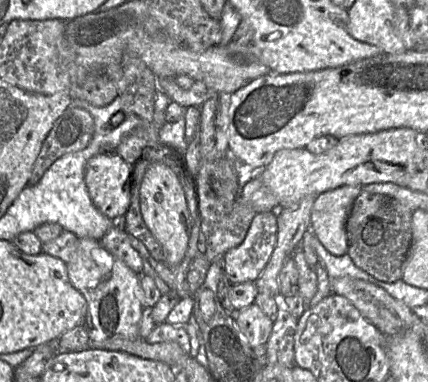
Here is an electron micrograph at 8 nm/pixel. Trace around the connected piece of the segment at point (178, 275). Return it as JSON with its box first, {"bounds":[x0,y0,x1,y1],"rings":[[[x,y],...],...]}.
{"bounds":[129,209,211,298],"rings":[[[199,209],[198,213],[197,221],[191,229],[185,256],[177,265],[157,261],[139,239],[129,234],[132,247],[142,259],[142,275],[151,277],[161,294],[174,291],[180,298],[193,297],[197,288],[205,281],[211,262],[207,259],[205,253],[198,249],[201,232]]]}

